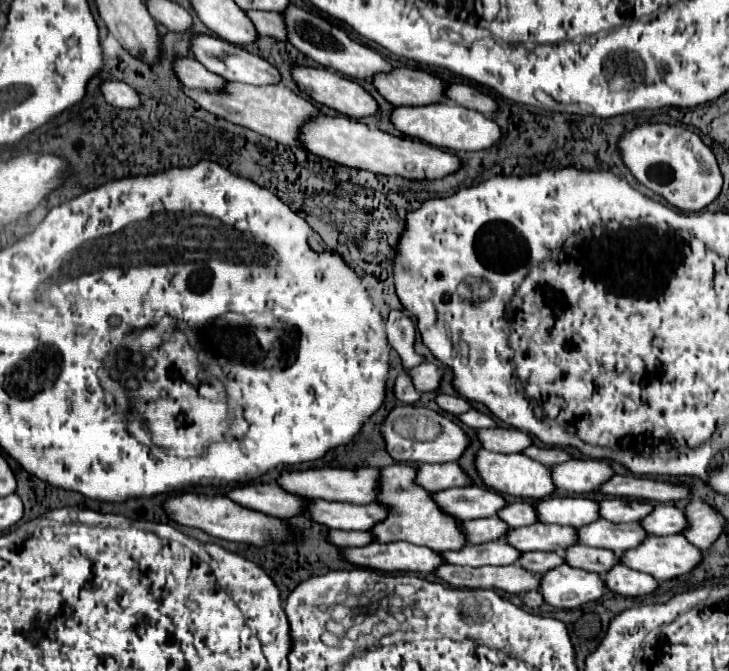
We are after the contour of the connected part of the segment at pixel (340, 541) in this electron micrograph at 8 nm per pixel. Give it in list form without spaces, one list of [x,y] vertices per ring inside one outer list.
[[[328,530],[326,540],[330,544],[336,544],[338,548],[348,548],[348,546],[364,546],[372,542],[370,532],[346,532],[346,530]]]

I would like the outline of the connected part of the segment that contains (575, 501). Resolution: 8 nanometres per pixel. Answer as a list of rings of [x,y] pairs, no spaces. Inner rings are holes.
[[[544,498],[534,502],[538,522],[580,528],[598,520],[598,504],[588,498]]]

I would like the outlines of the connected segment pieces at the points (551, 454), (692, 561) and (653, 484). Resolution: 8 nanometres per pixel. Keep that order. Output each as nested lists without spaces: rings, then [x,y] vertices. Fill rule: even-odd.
[[[528,446],[522,450],[524,456],[540,462],[540,464],[546,464],[546,466],[554,466],[554,464],[560,464],[564,460],[570,460],[570,456],[560,450],[560,448],[538,448],[538,446]]]
[[[646,536],[640,546],[624,550],[620,564],[646,572],[656,580],[670,580],[690,572],[700,560],[700,550],[686,544],[684,536]]]
[[[612,476],[598,488],[598,492],[604,496],[646,502],[668,502],[688,496],[686,486],[674,486],[668,482],[658,482],[642,476]]]

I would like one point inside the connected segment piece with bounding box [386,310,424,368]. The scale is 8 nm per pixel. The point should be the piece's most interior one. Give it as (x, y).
(399, 329)

